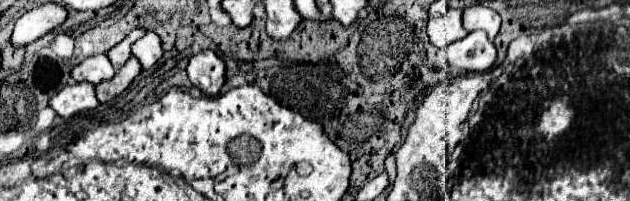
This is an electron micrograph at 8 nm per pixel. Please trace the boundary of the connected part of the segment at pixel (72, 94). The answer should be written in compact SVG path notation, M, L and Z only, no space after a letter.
M75 83L63 87L55 97L51 97L49 105L57 111L61 117L71 117L79 111L95 109L99 101L95 99L95 85L91 83Z

